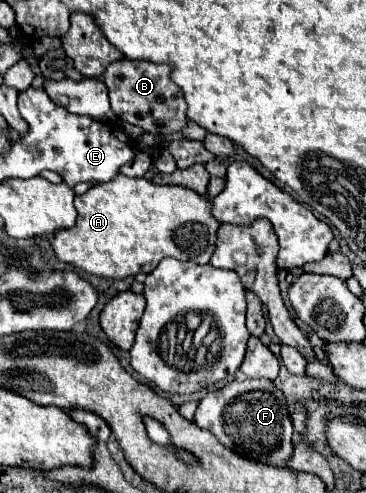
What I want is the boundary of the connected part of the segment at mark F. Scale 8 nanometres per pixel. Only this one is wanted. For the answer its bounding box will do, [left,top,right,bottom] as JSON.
[194,379,292,467]

